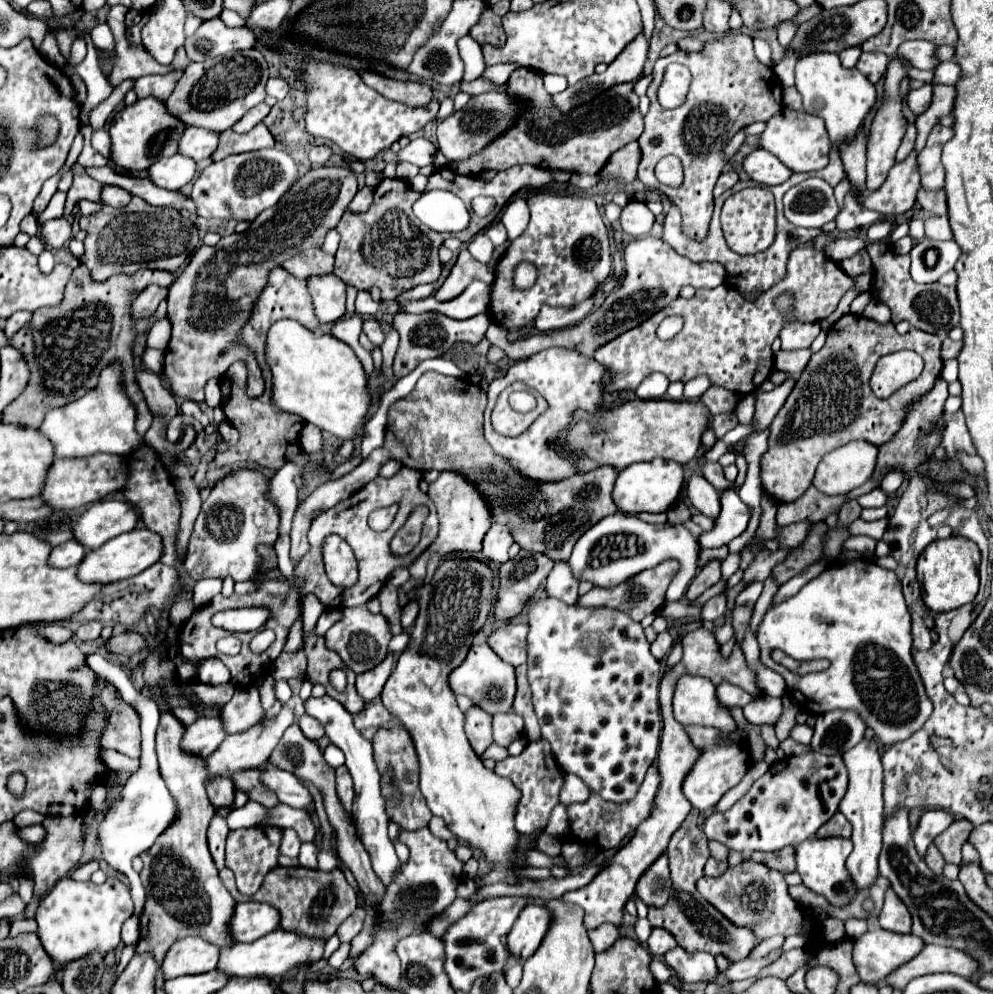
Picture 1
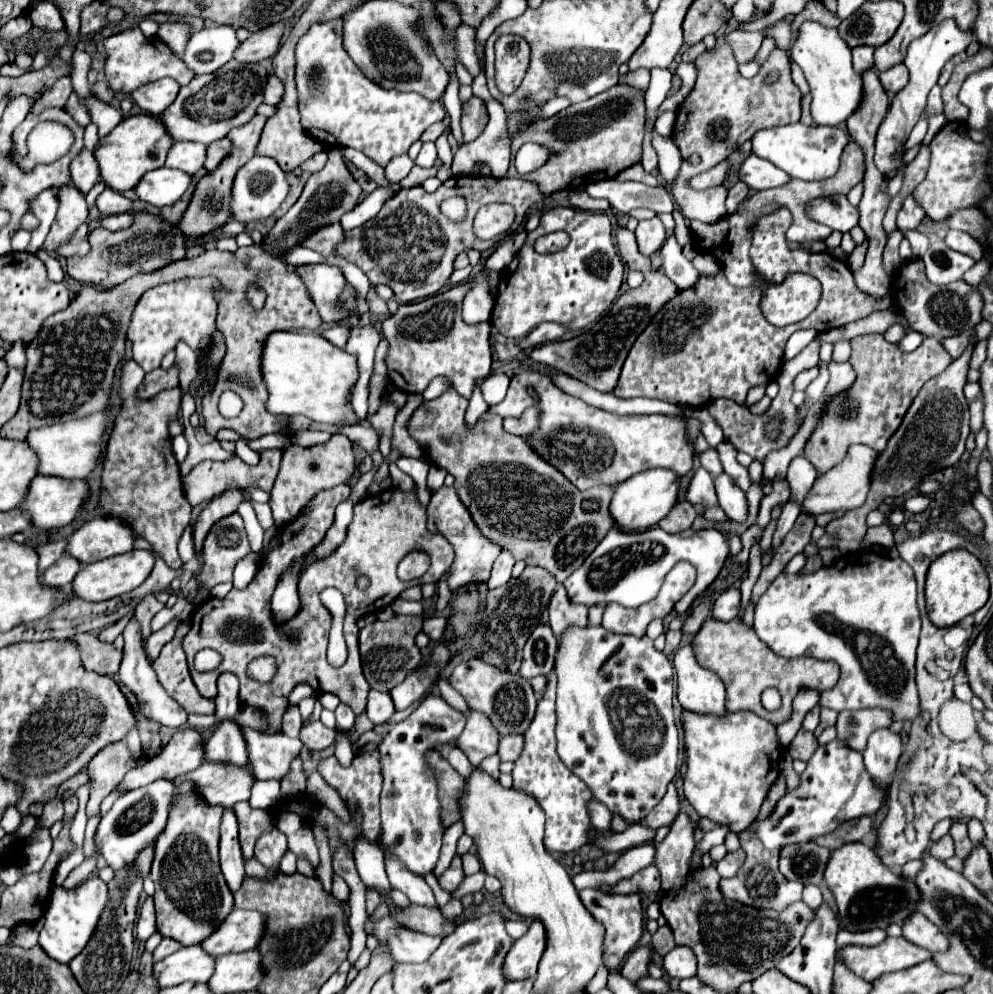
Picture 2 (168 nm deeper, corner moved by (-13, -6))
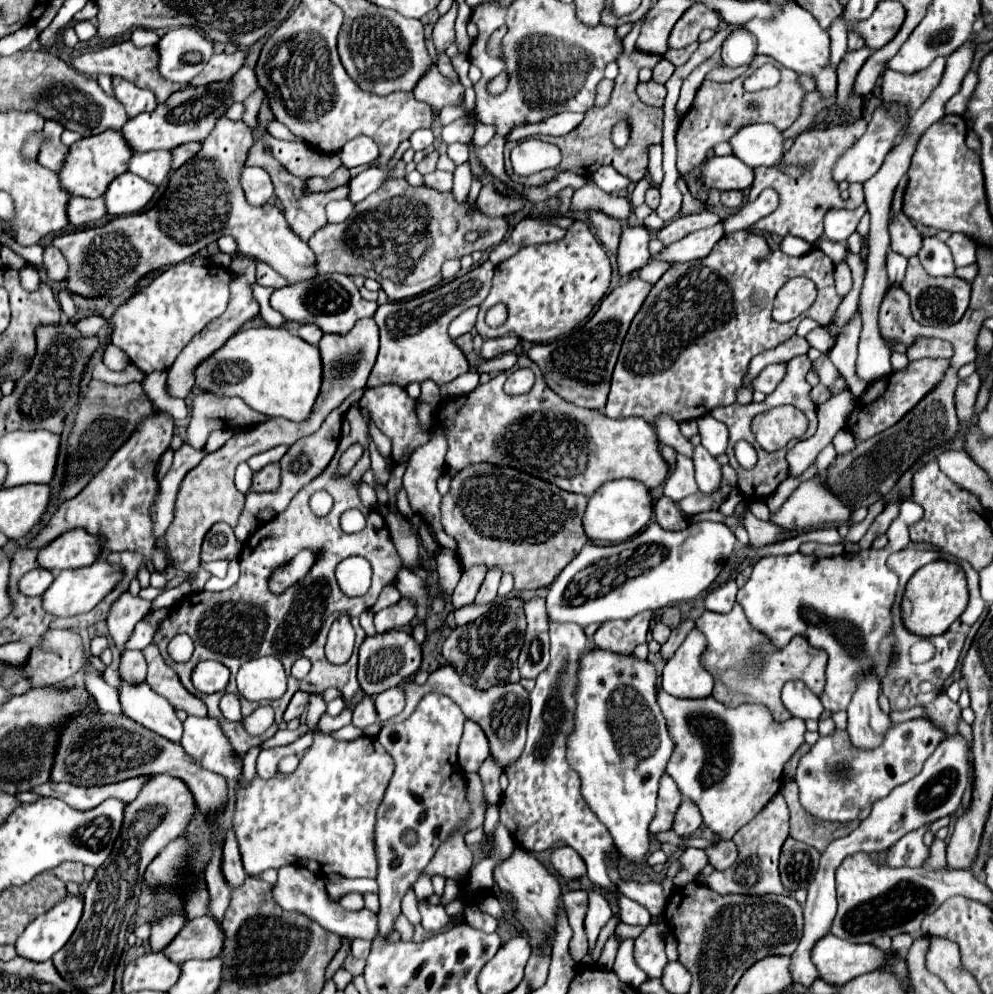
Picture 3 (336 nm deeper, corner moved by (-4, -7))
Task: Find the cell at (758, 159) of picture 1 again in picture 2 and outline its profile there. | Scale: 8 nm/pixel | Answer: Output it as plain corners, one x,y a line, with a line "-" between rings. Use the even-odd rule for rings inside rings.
752,153
740,167
740,179
748,187
762,191
762,189
772,189
772,187
782,187
790,183
792,177
786,171
774,167
770,161
760,159

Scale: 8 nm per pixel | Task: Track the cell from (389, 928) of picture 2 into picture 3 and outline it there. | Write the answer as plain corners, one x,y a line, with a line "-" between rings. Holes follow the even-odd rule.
281,868
277,882
271,888
271,894
273,894
275,904
281,906
283,910
299,912
329,932
337,932
337,934
349,936
349,938
365,938
365,940
373,940
373,936
377,936
377,914
375,912
371,912
371,910
349,912
349,910
341,908
337,902
333,902
329,898
323,878
305,868

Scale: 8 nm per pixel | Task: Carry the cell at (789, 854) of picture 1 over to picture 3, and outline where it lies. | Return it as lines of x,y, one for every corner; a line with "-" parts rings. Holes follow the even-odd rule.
787,838
779,860
781,882
785,884
785,888
791,892
799,888
807,888
819,868
819,858
821,852
815,850
813,846

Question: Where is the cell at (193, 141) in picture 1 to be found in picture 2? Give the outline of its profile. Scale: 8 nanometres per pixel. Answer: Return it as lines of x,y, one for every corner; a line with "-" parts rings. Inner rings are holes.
178,141
174,143
174,149
170,149
166,167
174,167
190,175
196,175
200,169
204,169
204,161
206,161
206,145
194,141

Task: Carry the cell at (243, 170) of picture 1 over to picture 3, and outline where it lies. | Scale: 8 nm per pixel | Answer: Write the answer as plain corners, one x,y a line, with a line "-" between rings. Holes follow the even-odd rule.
245,168
241,174
241,186
249,204
253,206
263,206
273,196
273,184
269,180
269,174
261,168

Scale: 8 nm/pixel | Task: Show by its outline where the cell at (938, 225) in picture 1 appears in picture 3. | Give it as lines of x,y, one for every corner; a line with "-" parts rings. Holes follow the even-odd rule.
951,234
951,238
947,240
947,246
951,248
953,254
953,262
957,268
969,266
977,260
977,248
975,242
971,238
967,238
965,234

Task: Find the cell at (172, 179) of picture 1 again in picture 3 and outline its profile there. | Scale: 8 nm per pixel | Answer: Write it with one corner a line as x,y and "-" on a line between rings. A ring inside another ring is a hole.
125,172
117,176
105,190
105,210
109,216
125,216
141,212
147,202
153,198
157,186
149,184
147,180
141,180
139,176
133,176
131,172

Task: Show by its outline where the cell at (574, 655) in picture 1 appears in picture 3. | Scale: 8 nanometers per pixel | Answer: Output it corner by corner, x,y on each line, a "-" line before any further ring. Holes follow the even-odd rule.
595,648
591,654
581,658
579,690
577,690
577,712
575,732
567,740
567,760
573,770
581,776
581,792
595,816
607,826
613,842
623,858
635,864
639,874
645,874
645,858
649,854
651,834
649,824
655,816
655,800
659,778
665,772
667,760
673,750
673,742
667,734
665,718
657,708
657,672
647,660
633,660
631,656
613,656

